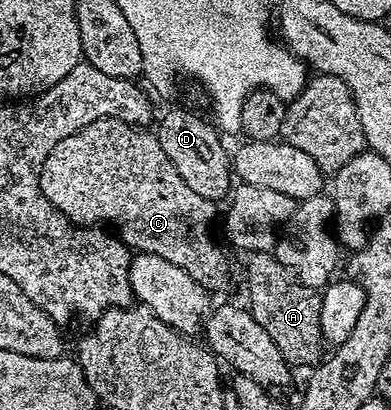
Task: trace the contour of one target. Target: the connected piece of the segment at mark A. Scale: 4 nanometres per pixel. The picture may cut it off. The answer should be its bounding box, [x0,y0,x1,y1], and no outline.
[247,250,325,367]

